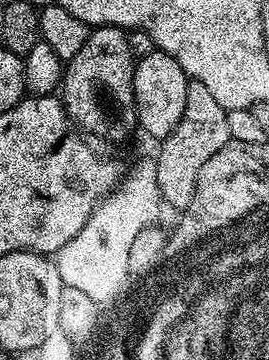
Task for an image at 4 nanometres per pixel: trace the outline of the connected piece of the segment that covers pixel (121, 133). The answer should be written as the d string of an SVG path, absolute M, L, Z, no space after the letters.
M121 26L91 29L84 48L76 52L71 62L65 63L60 87L60 101L79 131L110 142L122 142L129 136L130 129L135 129L138 120L134 110L135 65L128 33Z

